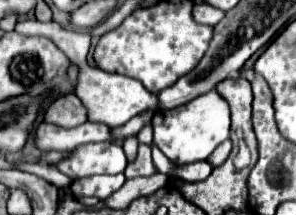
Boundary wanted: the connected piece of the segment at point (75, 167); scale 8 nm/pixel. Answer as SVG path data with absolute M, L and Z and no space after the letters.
M116 142L82 144L76 146L68 158L56 162L54 168L58 168L70 180L94 174L120 174L126 168L126 154Z

